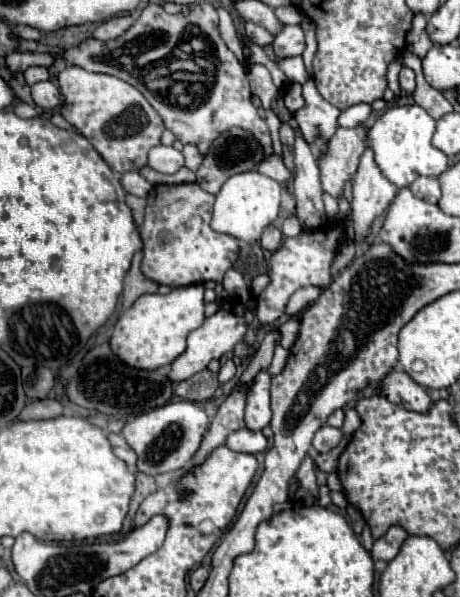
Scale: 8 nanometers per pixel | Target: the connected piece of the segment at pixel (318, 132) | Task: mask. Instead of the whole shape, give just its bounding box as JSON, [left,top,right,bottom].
[294,83,340,155]

